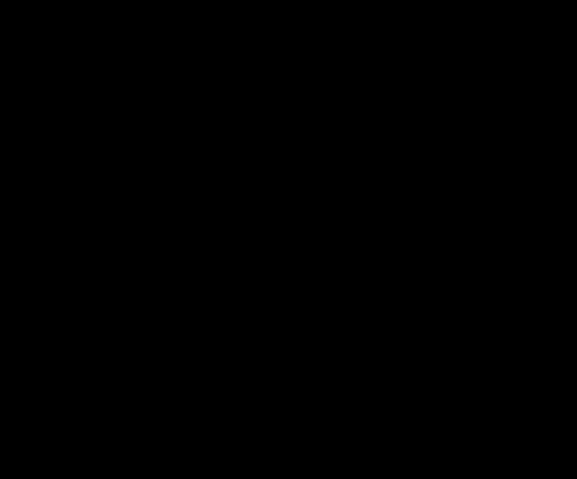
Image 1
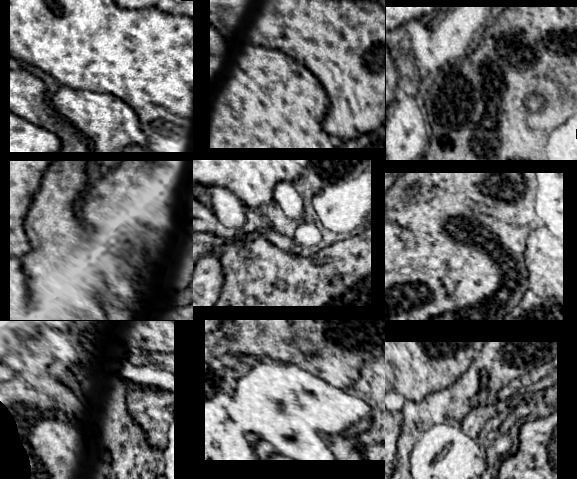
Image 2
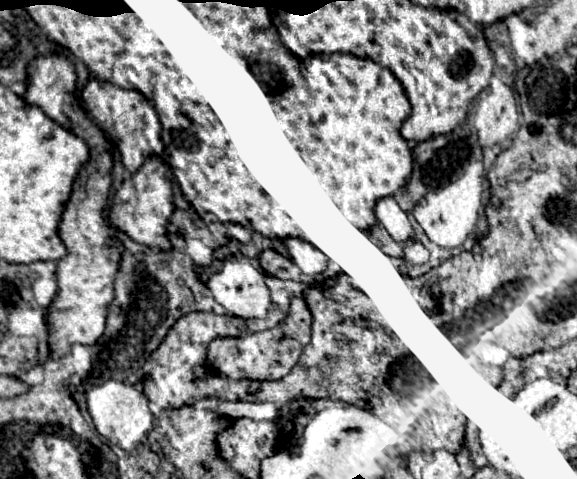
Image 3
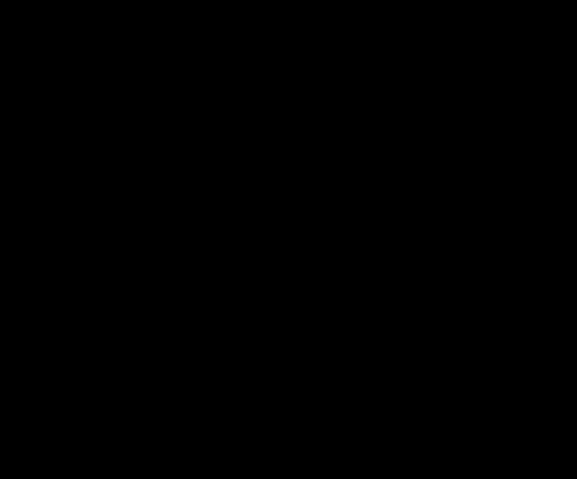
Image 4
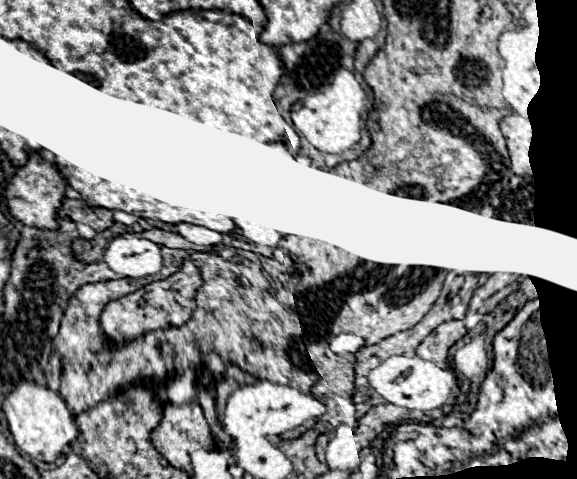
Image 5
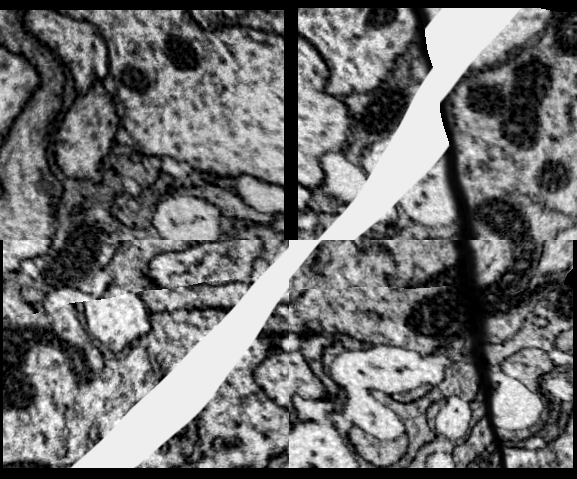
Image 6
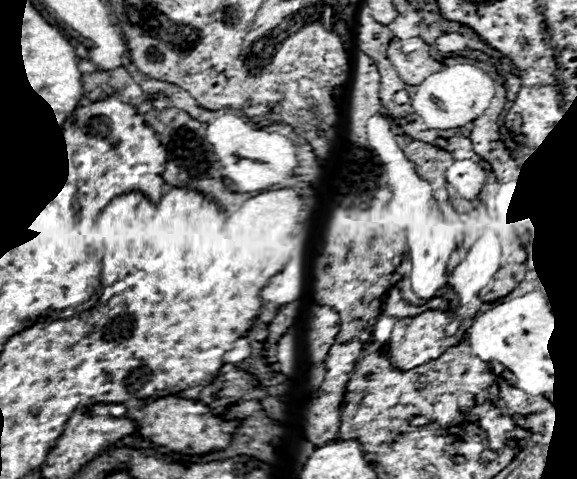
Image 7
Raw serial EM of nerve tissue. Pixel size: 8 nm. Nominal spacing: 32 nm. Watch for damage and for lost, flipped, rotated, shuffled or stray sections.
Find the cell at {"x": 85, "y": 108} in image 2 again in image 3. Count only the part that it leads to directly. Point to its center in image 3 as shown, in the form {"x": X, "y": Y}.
{"x": 133, "y": 123}

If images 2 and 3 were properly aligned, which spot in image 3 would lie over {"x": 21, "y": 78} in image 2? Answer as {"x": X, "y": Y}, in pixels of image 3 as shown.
{"x": 55, "y": 67}

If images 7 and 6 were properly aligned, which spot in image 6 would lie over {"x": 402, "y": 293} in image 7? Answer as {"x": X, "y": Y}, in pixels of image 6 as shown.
{"x": 331, "y": 349}

